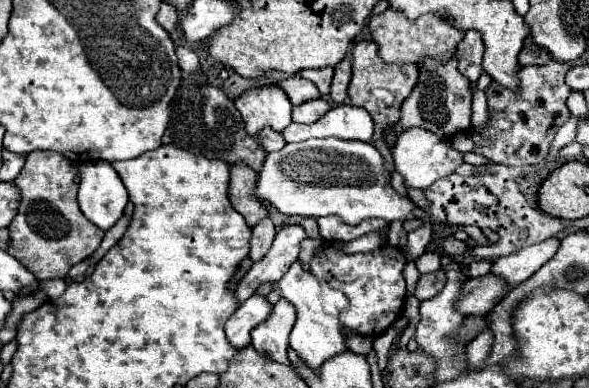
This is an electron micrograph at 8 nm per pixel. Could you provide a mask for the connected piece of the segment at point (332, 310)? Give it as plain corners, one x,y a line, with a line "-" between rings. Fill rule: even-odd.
298,261
278,281
278,289
280,289
282,297
288,299
298,311
298,319
296,319
294,329
290,333
290,347
300,355
300,359
310,369
318,371
324,361
328,361
330,357
344,353
348,349
344,343
346,333
344,333
344,327
340,323
340,313
348,309
348,299
344,293
332,289
326,281
316,279

